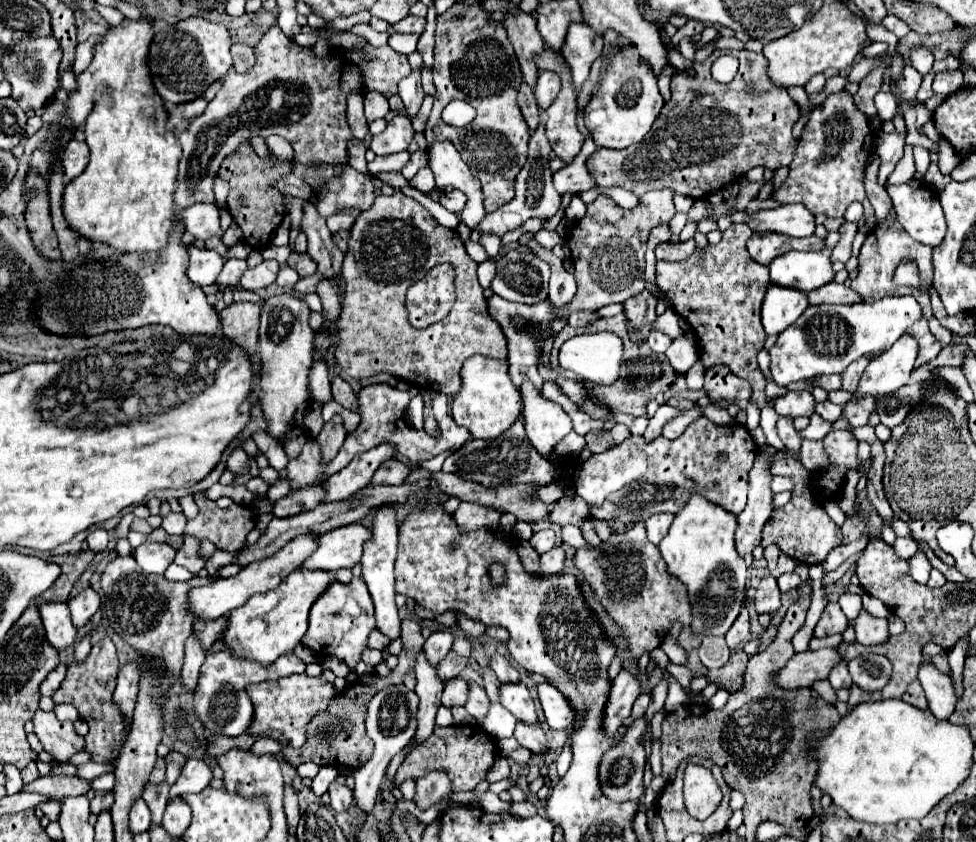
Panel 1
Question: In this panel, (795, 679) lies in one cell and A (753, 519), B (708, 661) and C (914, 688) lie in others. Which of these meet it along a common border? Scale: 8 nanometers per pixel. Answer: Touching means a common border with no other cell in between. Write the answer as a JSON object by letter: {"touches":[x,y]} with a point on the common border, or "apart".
{"A":"apart","B":"apart","C":"apart"}

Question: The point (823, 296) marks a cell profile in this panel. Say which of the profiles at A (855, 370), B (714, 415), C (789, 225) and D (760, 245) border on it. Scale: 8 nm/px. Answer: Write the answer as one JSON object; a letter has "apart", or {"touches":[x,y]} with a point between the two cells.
{"A":"apart","B":"apart","C":"apart","D":"apart"}

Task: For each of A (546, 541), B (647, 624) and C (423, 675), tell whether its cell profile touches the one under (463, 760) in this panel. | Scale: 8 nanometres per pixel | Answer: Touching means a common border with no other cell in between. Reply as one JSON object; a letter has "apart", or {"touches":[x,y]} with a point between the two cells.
{"A":"apart","B":"apart","C":{"touches":[426,738]}}

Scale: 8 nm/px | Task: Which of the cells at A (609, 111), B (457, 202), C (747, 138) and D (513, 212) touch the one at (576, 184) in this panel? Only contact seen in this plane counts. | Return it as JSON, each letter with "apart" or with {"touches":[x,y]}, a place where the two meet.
{"A":{"touches":[594,142]},"B":"apart","C":{"touches":[589,171]},"D":{"touches":[554,186]}}

